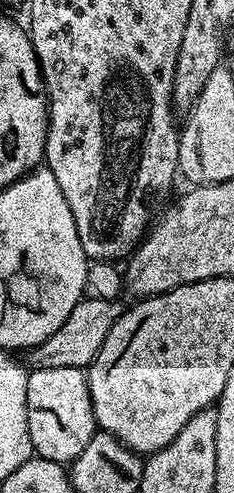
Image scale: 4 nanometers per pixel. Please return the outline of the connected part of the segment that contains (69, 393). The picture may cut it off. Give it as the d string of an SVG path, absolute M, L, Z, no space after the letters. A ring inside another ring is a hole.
M40 368L29 371L26 389L28 436L37 457L63 464L74 462L98 430L86 375L87 371L83 368Z

